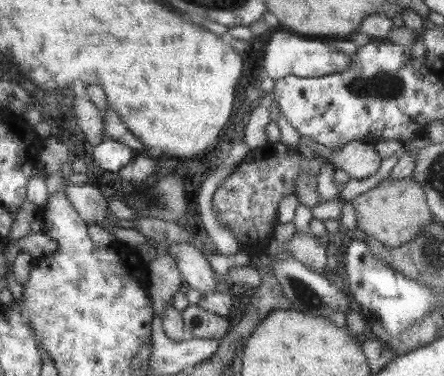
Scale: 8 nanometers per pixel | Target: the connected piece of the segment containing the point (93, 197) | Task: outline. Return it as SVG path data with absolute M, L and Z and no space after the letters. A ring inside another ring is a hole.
M68 183L65 186L64 194L66 200L69 201L70 207L87 224L101 223L105 215L113 217L107 209L105 198L92 185Z

